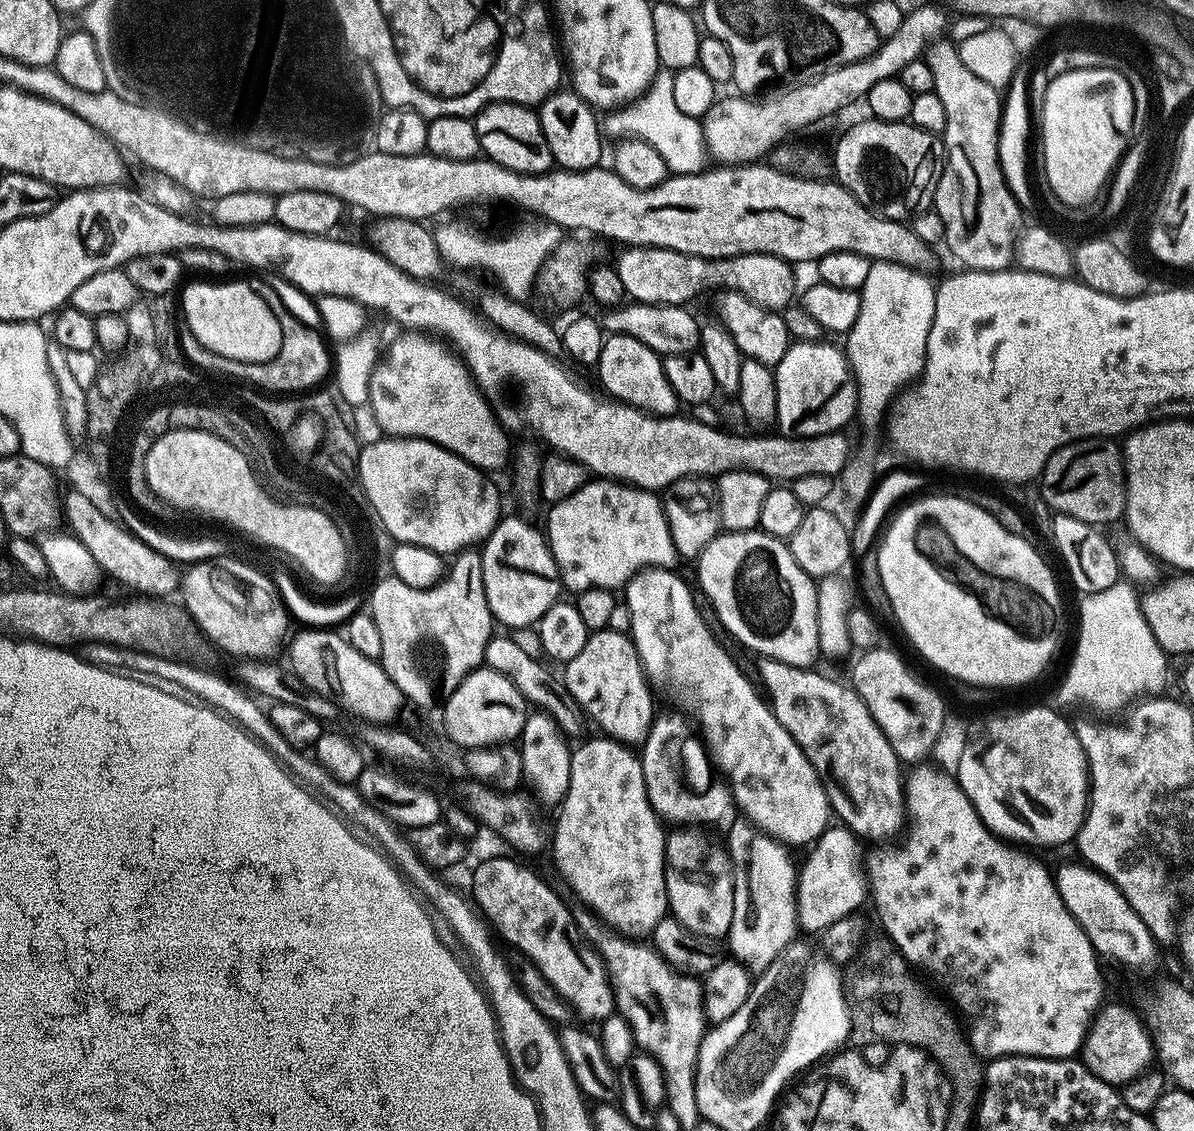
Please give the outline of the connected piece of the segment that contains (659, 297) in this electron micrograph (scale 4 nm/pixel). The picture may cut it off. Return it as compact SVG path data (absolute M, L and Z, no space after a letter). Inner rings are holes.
M631 246L625 247L623 252L620 261L615 261L616 273L618 278L622 278L625 293L633 301L642 304L688 306L695 296L716 288L715 290L741 292L743 296L750 298L750 302L763 308L783 310L793 303L797 295L796 276L792 273L793 265L781 256L746 254L727 256L721 260L707 260L701 256L682 254L678 250Z

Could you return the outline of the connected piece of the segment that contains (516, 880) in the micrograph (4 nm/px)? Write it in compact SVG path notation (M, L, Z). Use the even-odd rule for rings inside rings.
M511 855L492 856L484 860L472 872L472 896L475 907L482 913L483 919L494 929L495 935L505 940L515 951L521 952L542 975L558 990L560 997L567 1002L569 1009L581 1016L579 1019L599 1022L616 1012L616 999L608 981L608 975L601 962L599 954L591 944L585 940L580 927L574 922L572 908L564 905L564 900L539 876L531 872L524 864L519 864Z

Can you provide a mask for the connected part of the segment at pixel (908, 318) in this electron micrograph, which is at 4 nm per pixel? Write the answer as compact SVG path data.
M877 260L870 266L870 275L858 290L860 305L858 306L858 322L846 334L848 348L848 367L856 380L856 415L864 428L876 428L885 423L890 405L901 391L913 383L924 370L926 346L930 338L930 326L934 322L934 306L936 305L936 284L931 275L915 272L894 262Z

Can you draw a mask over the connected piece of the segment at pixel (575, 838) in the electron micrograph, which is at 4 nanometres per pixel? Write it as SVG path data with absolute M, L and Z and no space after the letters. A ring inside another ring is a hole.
M599 738L600 740L588 740L585 739L583 742L585 744L575 745L572 748L572 761L570 762L570 786L568 787L568 793L564 795L564 800L558 806L558 812L560 812L560 817L556 820L556 833L551 833L550 836L550 852L552 848L552 856L556 859L556 868L560 871L560 876L562 879L568 883L568 888L573 892L574 895L577 896L579 903L583 905L583 907L588 908L602 923L607 924L609 928L614 932L620 933L622 936L626 936L629 938L648 938L651 937L652 931L654 930L654 926L658 926L658 922L662 922L668 915L668 895L666 894L666 878L664 877L664 842L666 839L666 828L662 823L659 816L656 815L656 812L650 806L650 798L646 794L646 782L644 781L644 775L642 774L642 766L640 765L640 757L637 755L635 751L627 744L621 744L618 740L613 740L611 738Z

